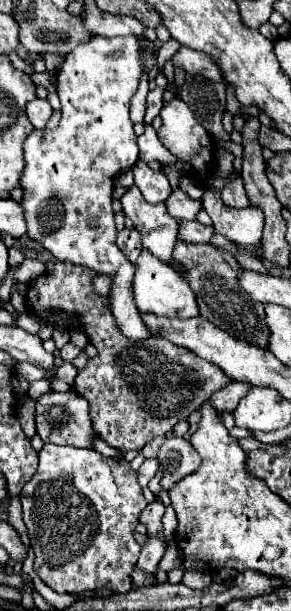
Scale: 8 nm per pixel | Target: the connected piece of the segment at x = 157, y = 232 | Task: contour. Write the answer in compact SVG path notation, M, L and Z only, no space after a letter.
M136 185L126 189L120 203L124 213L134 221L138 233L142 235L142 245L148 247L162 261L178 269L178 265L174 265L172 261L172 247L176 245L174 227L178 225L178 221L170 217L166 203L146 203Z

